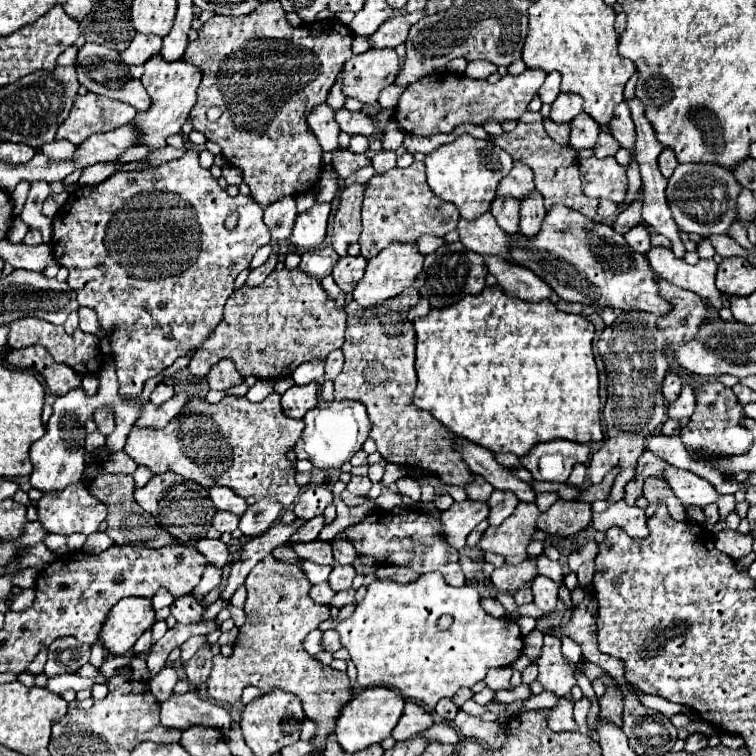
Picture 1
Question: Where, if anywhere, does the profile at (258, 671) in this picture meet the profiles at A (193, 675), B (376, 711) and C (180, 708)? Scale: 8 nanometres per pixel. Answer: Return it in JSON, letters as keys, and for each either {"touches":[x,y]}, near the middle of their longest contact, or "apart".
{"A":{"touches":[210,669]},"B":{"touches":[340,711]},"C":{"touches":[215,702]}}

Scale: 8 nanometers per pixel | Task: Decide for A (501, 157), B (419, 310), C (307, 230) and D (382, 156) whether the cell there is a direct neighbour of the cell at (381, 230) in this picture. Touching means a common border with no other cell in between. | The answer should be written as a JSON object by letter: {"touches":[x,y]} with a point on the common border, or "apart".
{"A":{"touches":[436,194]},"B":"apart","C":"apart","D":{"touches":[386,171]}}

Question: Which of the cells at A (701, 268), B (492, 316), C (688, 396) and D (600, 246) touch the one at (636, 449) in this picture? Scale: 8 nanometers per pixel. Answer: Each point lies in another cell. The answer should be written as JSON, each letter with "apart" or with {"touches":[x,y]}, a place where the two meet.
{"A":{"touches":[684,288]},"B":{"touches":[602,423]},"C":{"touches":[666,410]},"D":{"touches":[652,313]}}

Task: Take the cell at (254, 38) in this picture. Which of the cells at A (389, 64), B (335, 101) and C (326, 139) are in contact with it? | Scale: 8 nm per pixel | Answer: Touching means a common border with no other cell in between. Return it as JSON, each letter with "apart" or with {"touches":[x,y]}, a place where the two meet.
{"A":{"touches":[342,66]},"B":{"touches":[330,90]},"C":{"touches":[310,127]}}

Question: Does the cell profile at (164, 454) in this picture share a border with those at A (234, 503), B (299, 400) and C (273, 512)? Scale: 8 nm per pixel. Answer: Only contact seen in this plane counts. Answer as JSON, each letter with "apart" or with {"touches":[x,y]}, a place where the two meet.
{"A":{"touches":[228,488]},"B":{"touches":[286,414]},"C":{"touches":[274,498]}}

